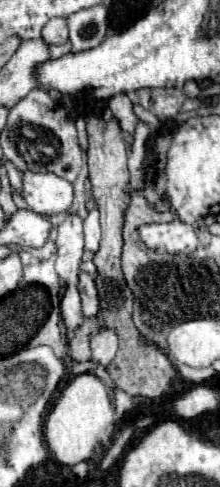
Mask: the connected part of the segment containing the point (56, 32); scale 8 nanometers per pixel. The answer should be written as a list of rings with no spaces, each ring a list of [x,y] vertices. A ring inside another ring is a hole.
[[[53,18],[43,28],[43,40],[49,44],[65,44],[69,40],[67,18]]]

